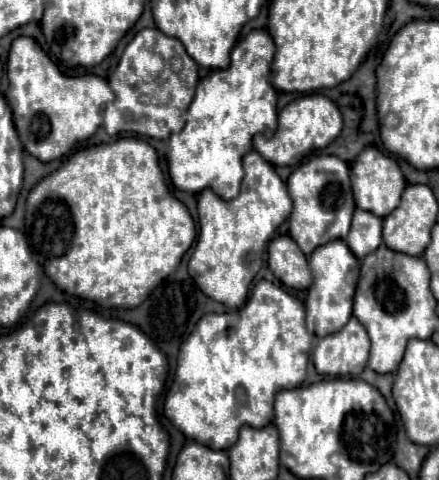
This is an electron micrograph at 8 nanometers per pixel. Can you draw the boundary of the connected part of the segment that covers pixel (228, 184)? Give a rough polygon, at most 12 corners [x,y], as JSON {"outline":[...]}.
{"outline":[[254,29],[198,83],[172,133],[176,189],[238,195],[278,127],[272,37]]}

